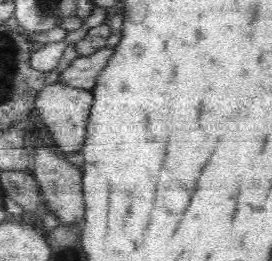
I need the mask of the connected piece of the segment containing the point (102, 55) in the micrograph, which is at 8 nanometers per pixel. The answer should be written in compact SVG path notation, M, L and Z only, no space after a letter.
M106 46L90 56L79 56L61 72L59 80L70 86L91 91L112 54L114 47Z

